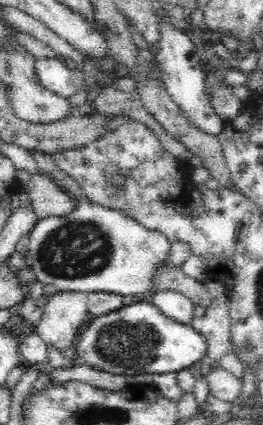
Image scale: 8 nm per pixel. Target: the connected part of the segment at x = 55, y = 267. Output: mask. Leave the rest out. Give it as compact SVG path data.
M29 151L38 169L50 174L64 192L72 195L77 201L77 207L68 215L59 218L44 218L36 223L30 233L28 262L33 266L37 281L49 286L53 291L110 293L126 297L140 297L137 301L152 301L156 295L154 279L158 273L166 271L172 263L170 258L171 241L158 231L143 227L137 220L126 215L122 210L102 207L84 197L82 189L70 175L54 165L54 161L43 151Z

